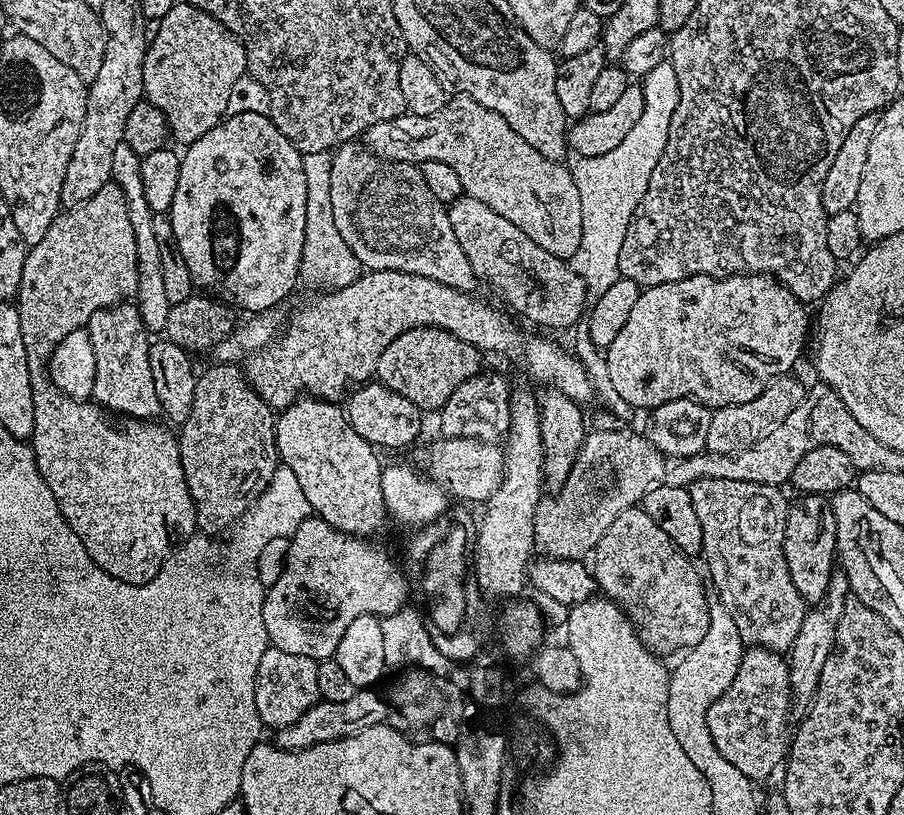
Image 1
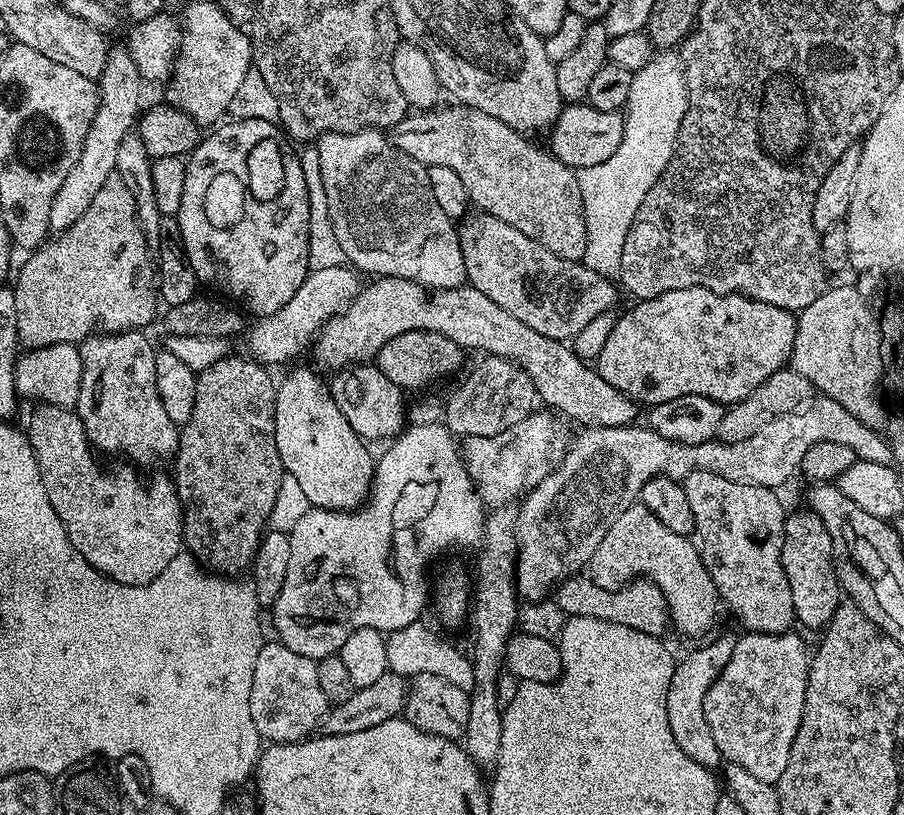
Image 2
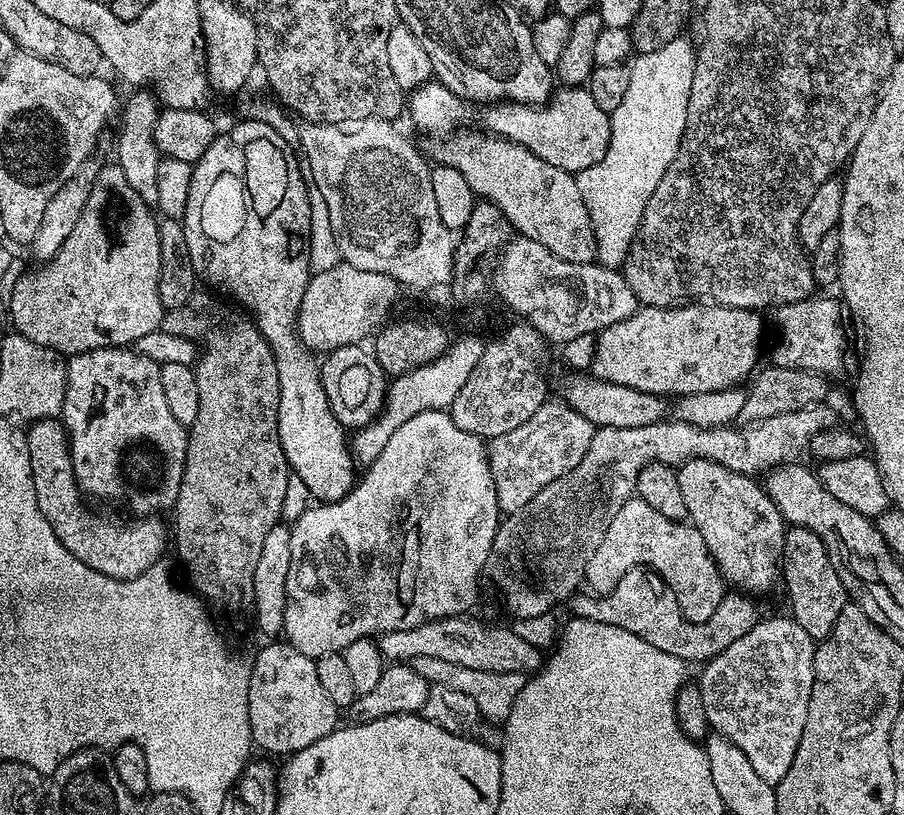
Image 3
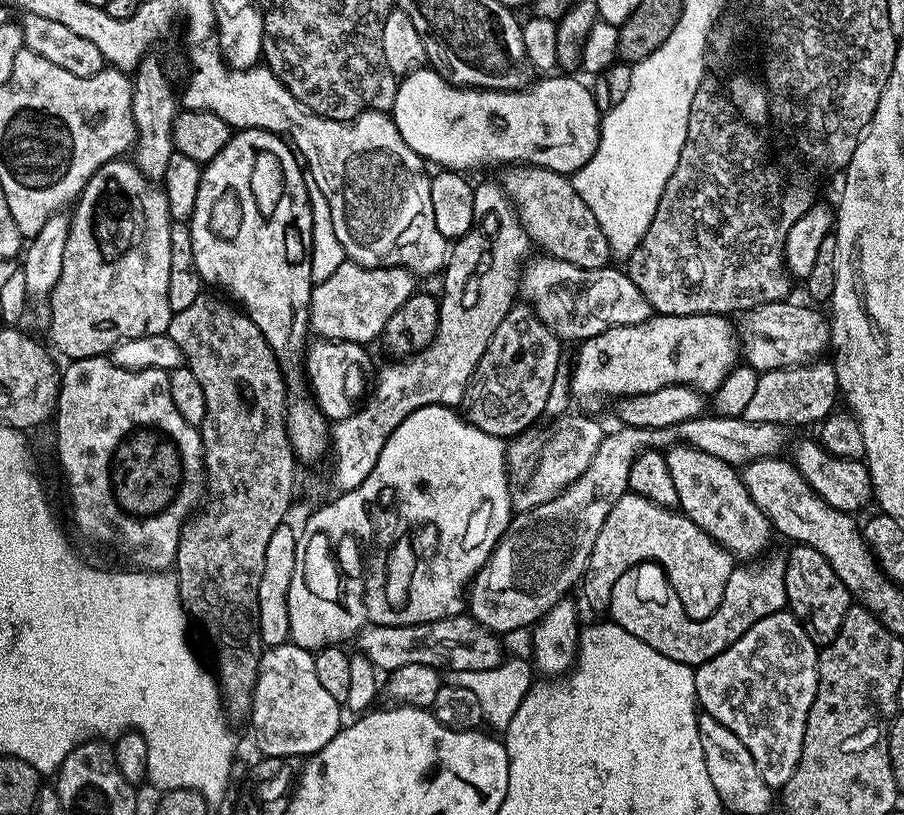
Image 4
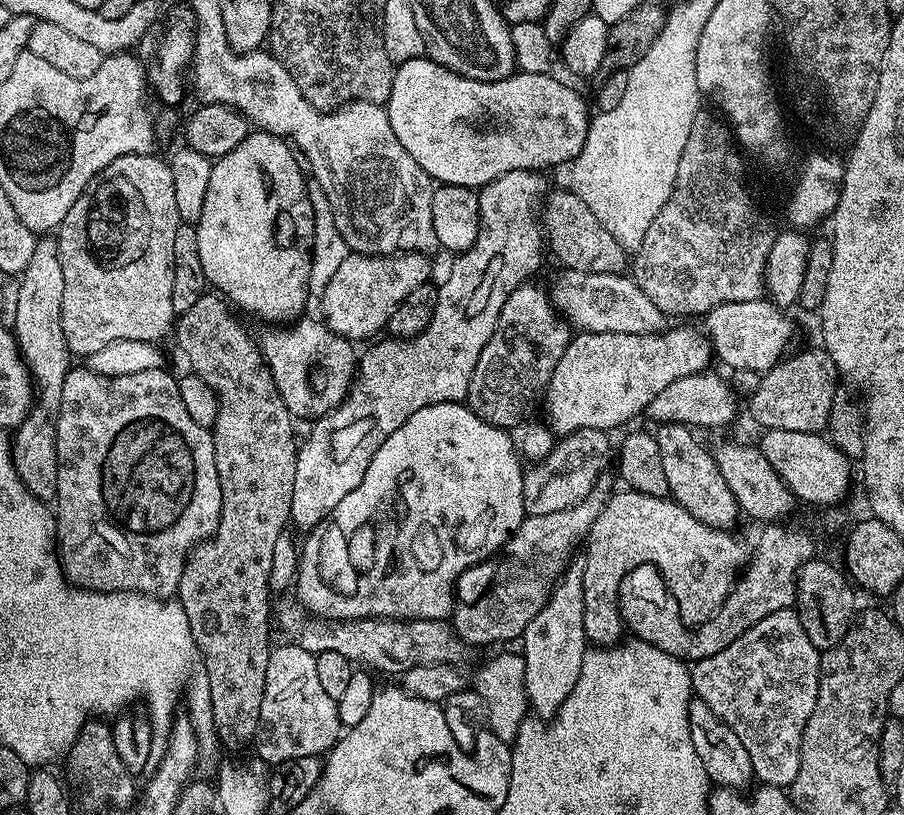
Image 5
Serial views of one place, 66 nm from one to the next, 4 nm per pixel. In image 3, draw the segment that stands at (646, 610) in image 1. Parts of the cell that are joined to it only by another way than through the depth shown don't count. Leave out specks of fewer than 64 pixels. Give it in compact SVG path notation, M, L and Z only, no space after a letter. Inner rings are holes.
M633 498L614 514L602 542L598 542L598 550L594 550L594 558L590 558L586 566L584 578L593 593L607 594L618 586L629 570L641 566L653 568L664 584L674 590L674 598L678 598L678 606L690 622L706 622L706 618L718 610L726 594L724 577L700 531L691 523L662 518L658 510Z

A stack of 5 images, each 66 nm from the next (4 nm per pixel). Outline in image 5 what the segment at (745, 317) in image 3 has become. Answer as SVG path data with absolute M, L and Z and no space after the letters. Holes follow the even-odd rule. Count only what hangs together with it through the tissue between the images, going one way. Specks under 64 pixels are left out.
M676 328L654 335L614 334L613 332L580 332L566 346L566 354L558 362L544 394L547 421L557 435L565 436L578 429L611 431L647 411L656 394L671 382L705 371L712 362L711 344L707 336L692 328Z

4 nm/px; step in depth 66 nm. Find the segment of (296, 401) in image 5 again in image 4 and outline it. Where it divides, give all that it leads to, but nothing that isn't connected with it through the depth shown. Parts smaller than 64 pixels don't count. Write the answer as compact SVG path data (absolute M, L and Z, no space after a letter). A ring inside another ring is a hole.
M316 338L307 345L302 365L306 373L306 384L309 389L312 387L311 399L316 401L317 406L320 407L320 413L329 422L345 420L350 413L360 407L365 399L364 372L373 371L368 351L369 349L365 345L345 340Z

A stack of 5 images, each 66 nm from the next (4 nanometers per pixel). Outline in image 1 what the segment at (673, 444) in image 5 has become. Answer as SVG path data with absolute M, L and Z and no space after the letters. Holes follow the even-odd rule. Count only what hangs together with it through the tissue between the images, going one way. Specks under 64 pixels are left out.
M702 478L698 482L694 482L688 488L690 494L690 502L694 502L694 510L698 514L698 522L702 522L702 560L708 563L708 576L712 579L712 584L716 587L714 596L720 600L726 610L729 611L730 617L734 618L734 623L738 626L741 640L746 646L759 646L769 648L771 652L781 654L787 653L792 647L794 638L798 638L800 627L802 626L802 618L806 611L806 605L802 594L798 594L798 590L794 587L794 582L790 582L790 570L786 566L786 558L784 557L784 531L786 530L786 518L788 517L789 497L784 497L779 487L775 484L759 484L758 482L734 482L730 478Z

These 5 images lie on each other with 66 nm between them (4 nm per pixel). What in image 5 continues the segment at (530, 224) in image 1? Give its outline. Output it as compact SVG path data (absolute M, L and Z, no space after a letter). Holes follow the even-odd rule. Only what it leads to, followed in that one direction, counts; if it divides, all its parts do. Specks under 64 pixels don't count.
M571 190L547 193L542 204L542 227L547 247L564 263L565 269L573 272L593 272L594 274L623 273L629 267L630 256L610 235L610 230L594 218L594 213L586 207L586 202Z

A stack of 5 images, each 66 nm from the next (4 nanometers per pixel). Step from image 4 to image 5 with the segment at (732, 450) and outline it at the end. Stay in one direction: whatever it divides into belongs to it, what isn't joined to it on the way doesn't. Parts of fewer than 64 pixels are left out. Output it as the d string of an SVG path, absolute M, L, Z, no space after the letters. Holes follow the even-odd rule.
M587 496L566 510L554 510L554 514L525 515L518 530L508 537L508 543L502 549L492 589L485 596L478 597L469 608L461 612L459 609L455 613L454 631L465 645L504 646L507 640L519 641L523 637L526 626L530 626L538 610L542 610L550 598L552 588L573 559L572 547L587 537L592 523L598 518L602 507L601 497L598 496Z

